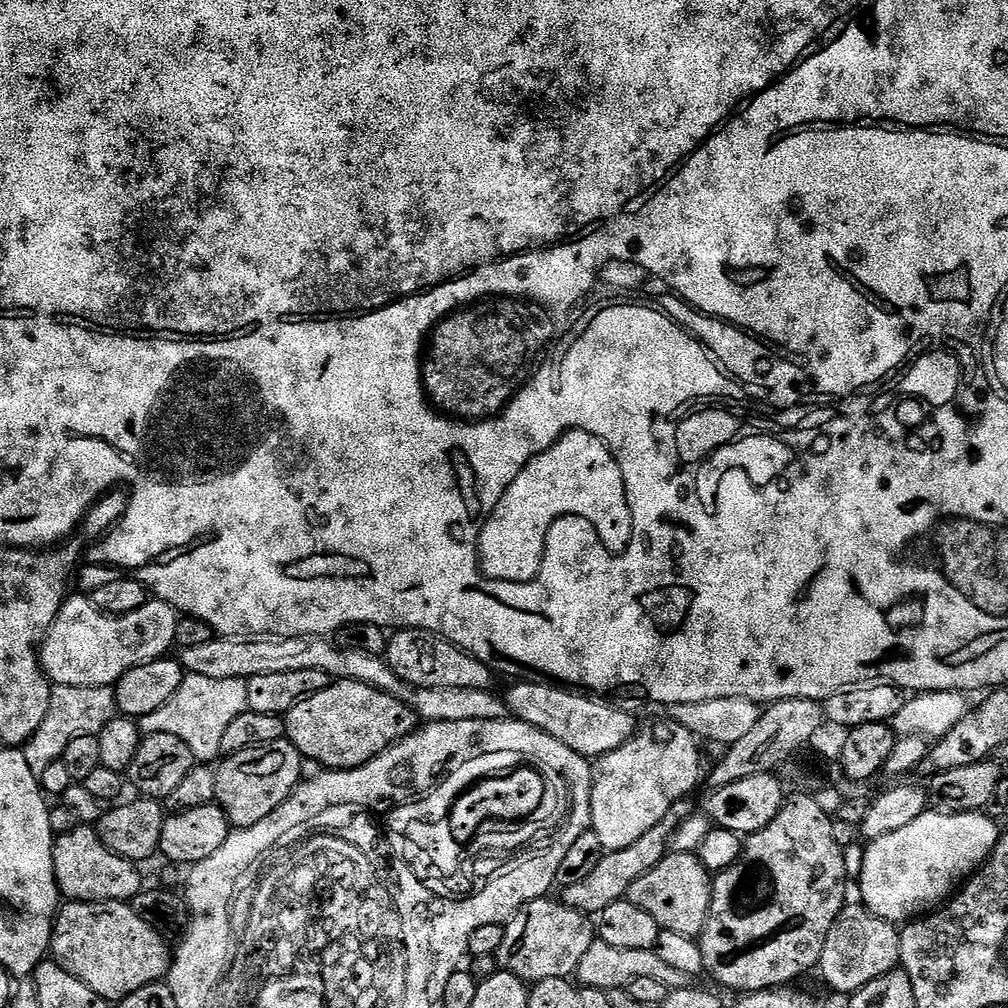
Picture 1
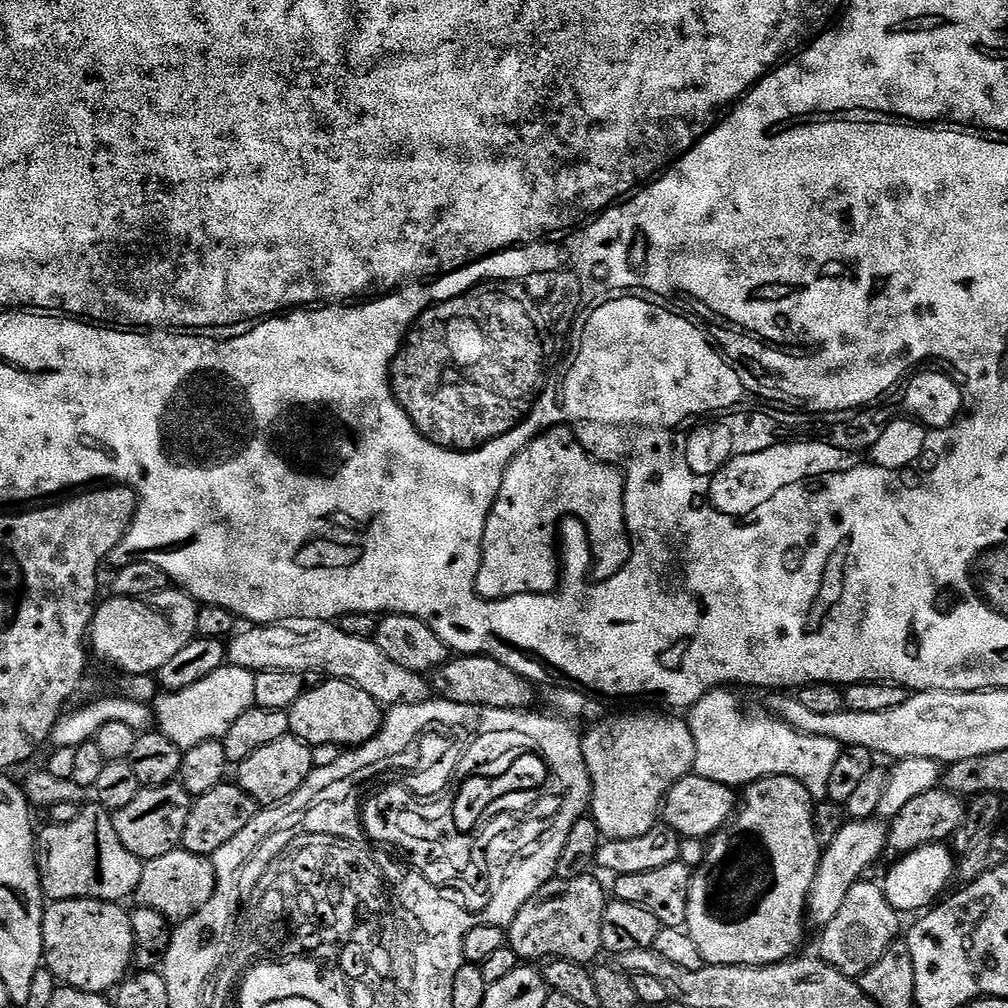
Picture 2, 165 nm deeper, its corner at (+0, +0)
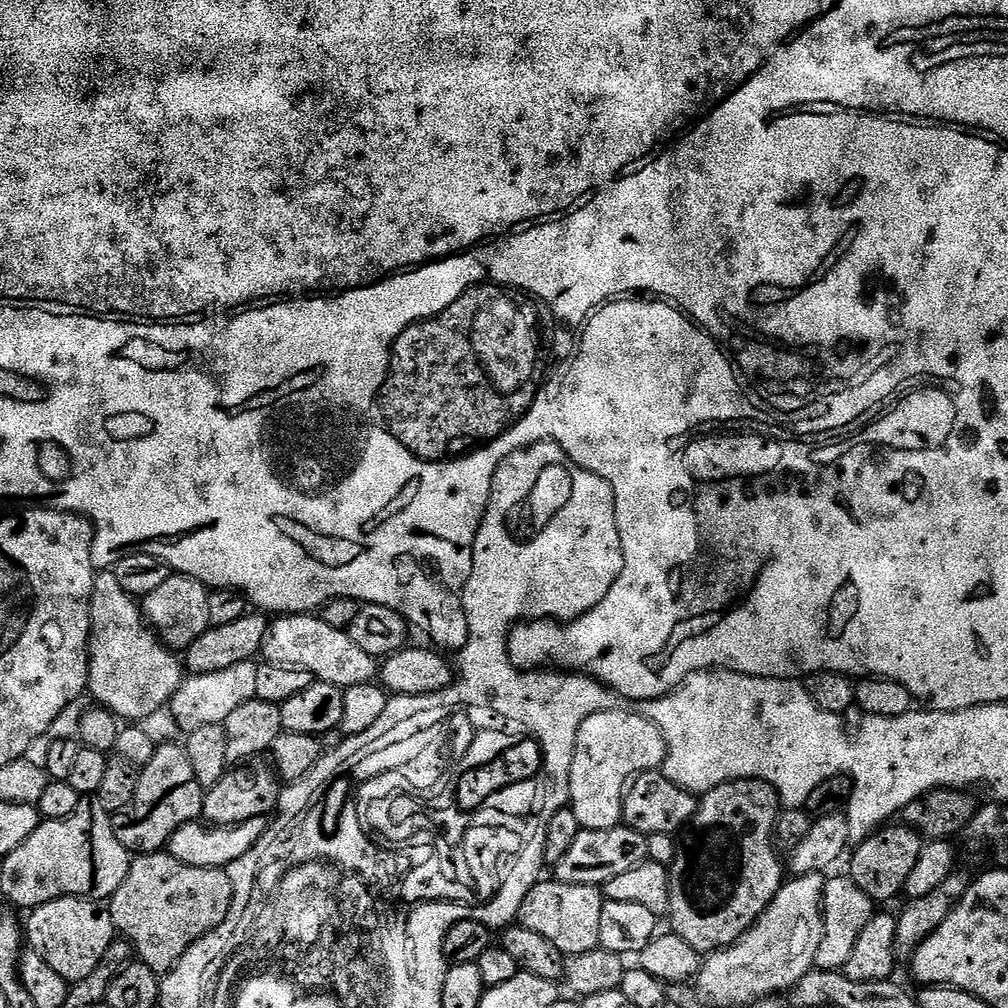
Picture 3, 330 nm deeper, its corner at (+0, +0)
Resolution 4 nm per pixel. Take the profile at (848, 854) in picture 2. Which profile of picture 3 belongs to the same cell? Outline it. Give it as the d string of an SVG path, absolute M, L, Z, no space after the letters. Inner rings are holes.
M818 872L789 879L779 890L770 906L756 919L752 929L731 944L713 952L701 963L698 988L716 1004L752 1004L756 996L772 996L775 992L787 993L799 984L806 973L813 971L818 954L818 945L822 943L824 933L824 881Z

